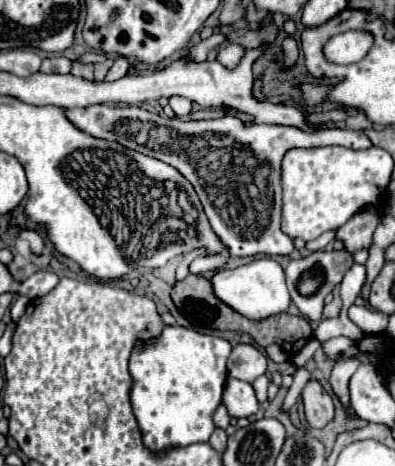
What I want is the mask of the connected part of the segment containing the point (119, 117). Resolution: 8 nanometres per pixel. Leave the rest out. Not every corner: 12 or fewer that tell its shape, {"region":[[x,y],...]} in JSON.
{"region":[[65,110],[89,136],[177,168],[231,256],[289,256],[289,148],[371,148],[363,130]]}

